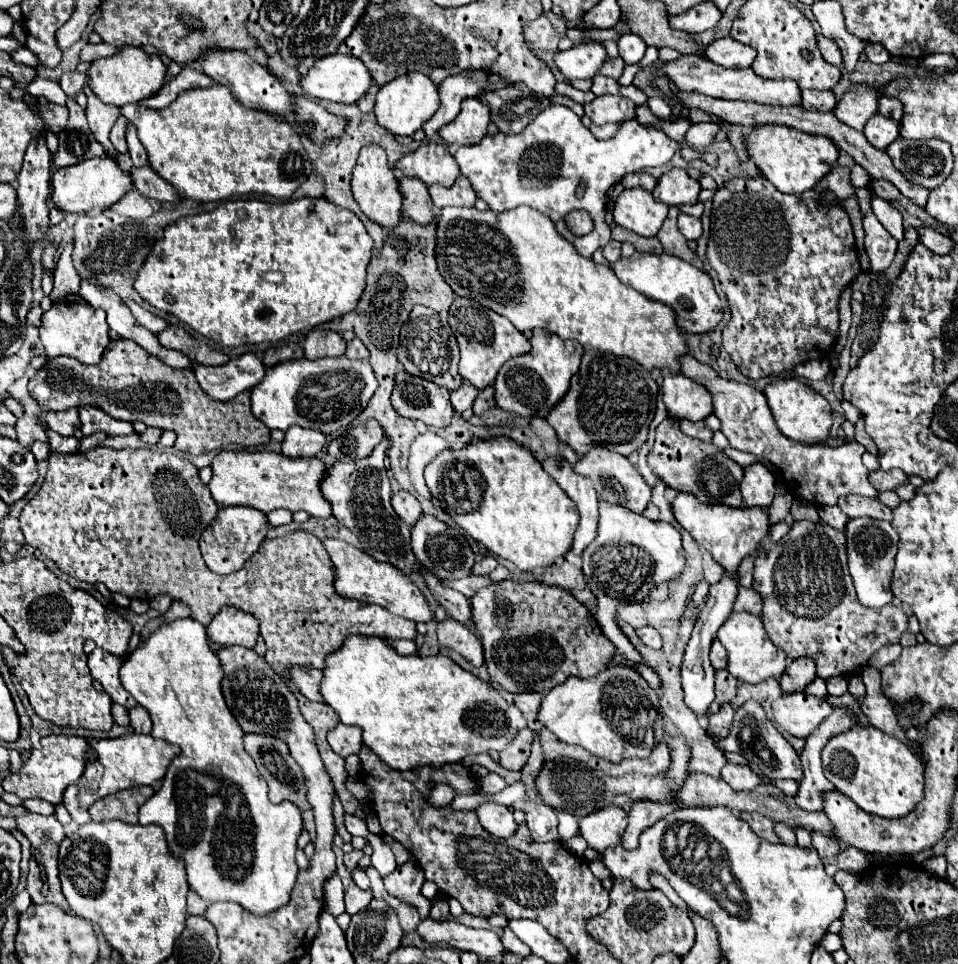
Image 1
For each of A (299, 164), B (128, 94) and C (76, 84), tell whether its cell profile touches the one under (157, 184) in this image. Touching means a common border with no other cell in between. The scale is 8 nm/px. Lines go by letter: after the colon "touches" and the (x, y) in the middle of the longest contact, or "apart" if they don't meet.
A: touches (165, 181)
B: apart
C: apart

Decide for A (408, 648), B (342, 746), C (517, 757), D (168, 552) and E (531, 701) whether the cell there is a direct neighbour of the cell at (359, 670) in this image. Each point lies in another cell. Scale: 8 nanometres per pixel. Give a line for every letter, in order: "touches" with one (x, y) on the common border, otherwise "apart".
A: touches (398, 652)
B: touches (358, 727)
C: touches (513, 739)
D: touches (346, 638)
E: touches (521, 713)

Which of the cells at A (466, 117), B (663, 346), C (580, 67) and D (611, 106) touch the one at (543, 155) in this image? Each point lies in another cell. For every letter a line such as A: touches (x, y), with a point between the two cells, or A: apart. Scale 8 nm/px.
A: touches (470, 144)
B: touches (550, 219)
C: apart
D: touches (626, 120)

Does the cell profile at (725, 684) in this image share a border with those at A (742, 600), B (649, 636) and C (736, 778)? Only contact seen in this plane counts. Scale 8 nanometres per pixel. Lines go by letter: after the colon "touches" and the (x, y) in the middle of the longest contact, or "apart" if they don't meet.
A: apart
B: apart
C: apart

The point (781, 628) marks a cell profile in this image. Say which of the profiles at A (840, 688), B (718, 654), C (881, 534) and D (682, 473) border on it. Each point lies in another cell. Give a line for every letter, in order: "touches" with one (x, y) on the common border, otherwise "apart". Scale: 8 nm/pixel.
A: touches (836, 676)
B: apart
C: touches (852, 580)
D: apart

